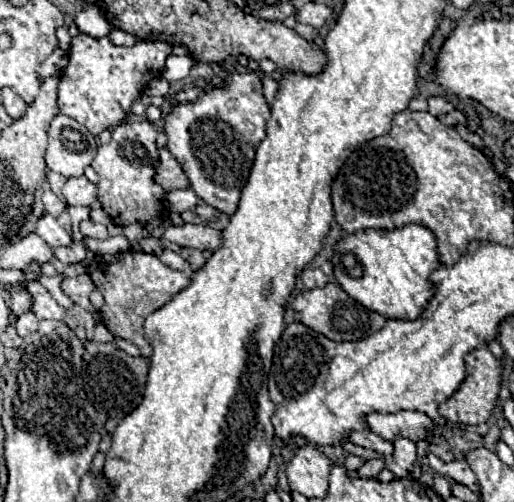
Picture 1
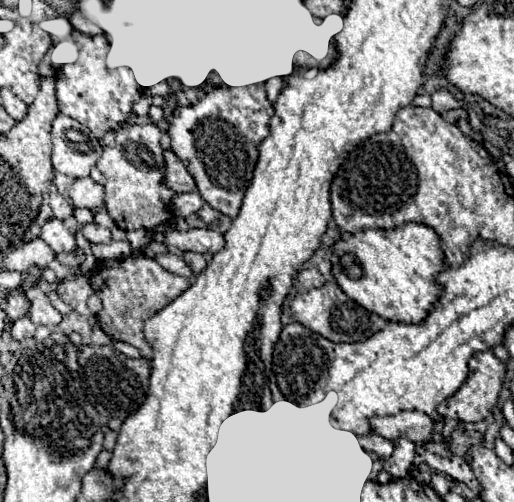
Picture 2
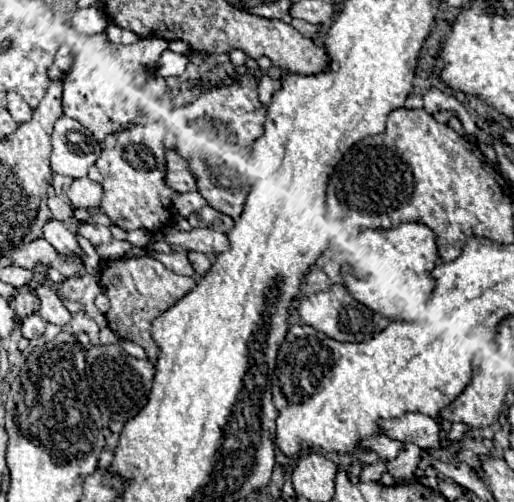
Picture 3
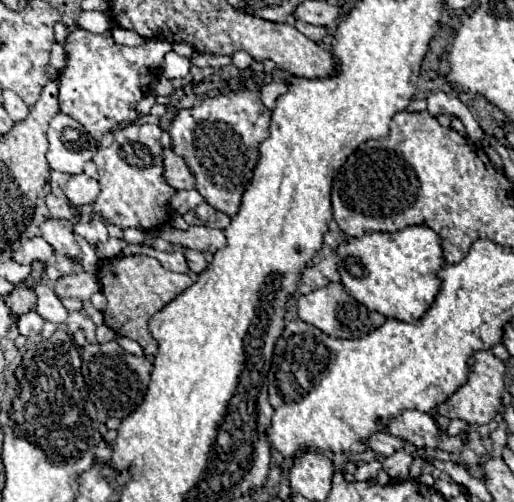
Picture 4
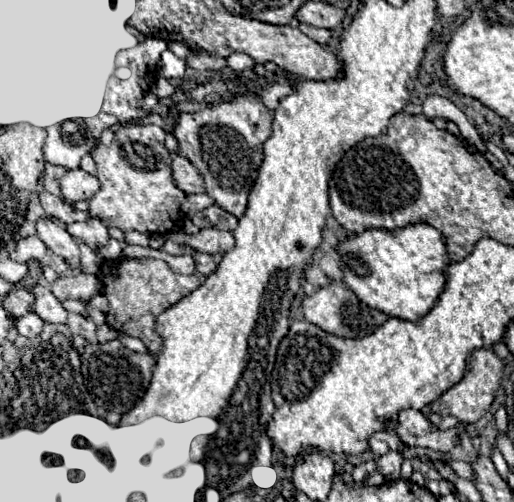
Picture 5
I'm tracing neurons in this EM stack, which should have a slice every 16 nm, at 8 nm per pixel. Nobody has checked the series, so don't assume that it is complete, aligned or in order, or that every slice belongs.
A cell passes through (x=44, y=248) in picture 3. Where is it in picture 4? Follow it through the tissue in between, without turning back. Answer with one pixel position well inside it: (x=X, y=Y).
(x=38, y=250)

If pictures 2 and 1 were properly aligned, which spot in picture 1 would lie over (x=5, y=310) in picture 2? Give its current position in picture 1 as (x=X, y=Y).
(x=9, y=305)

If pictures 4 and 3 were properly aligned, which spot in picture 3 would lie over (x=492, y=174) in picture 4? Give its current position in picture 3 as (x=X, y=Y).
(x=488, y=171)

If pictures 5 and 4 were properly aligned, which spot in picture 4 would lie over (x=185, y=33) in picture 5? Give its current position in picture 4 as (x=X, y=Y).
(x=190, y=32)

